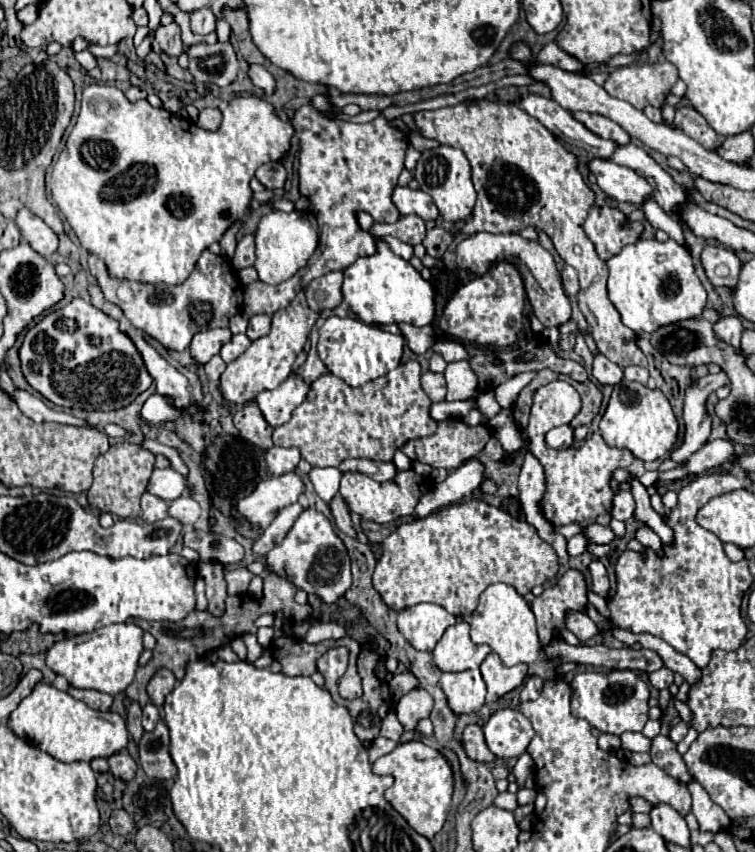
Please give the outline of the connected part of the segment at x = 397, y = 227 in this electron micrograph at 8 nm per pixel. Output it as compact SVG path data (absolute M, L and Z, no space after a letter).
M402 215L392 225L388 225L388 223L374 223L374 227L370 229L370 235L374 235L374 237L394 235L394 237L398 237L400 241L404 241L408 245L418 245L418 243L424 241L426 227L424 227L424 219L420 219L418 215Z

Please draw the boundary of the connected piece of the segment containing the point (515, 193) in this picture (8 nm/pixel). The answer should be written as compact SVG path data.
M480 99L474 105L460 103L436 111L422 111L414 115L414 121L420 127L422 137L462 149L470 161L478 199L466 229L470 233L520 233L526 227L538 227L544 231L552 239L558 255L580 275L578 307L592 327L598 351L622 369L630 365L646 367L646 357L636 345L636 333L622 325L620 313L608 299L606 263L598 257L594 243L586 237L582 227L596 195L580 175L578 157L538 119L530 117L514 103Z

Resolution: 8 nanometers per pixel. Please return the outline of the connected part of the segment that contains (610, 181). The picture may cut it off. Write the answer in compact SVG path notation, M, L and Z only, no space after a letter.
M594 159L590 163L590 171L596 175L598 187L616 201L642 205L654 195L654 189L650 189L650 183L644 177L638 177L638 173L634 173L632 169L626 169L612 161Z

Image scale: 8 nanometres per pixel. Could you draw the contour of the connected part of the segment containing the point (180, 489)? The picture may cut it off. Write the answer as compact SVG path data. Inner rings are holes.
M166 467L166 469L154 469L148 487L152 495L164 501L174 501L186 491L186 481L178 471Z

